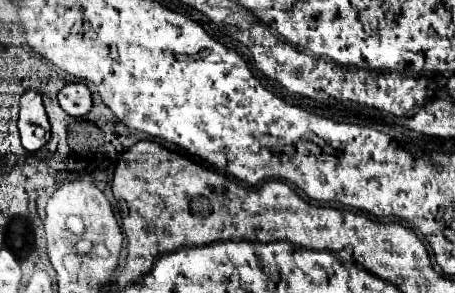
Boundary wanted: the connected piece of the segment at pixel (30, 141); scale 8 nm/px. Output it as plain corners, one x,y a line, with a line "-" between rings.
27,89
19,103
19,133
21,143
29,153
39,151
51,137
49,119
43,107
41,93

